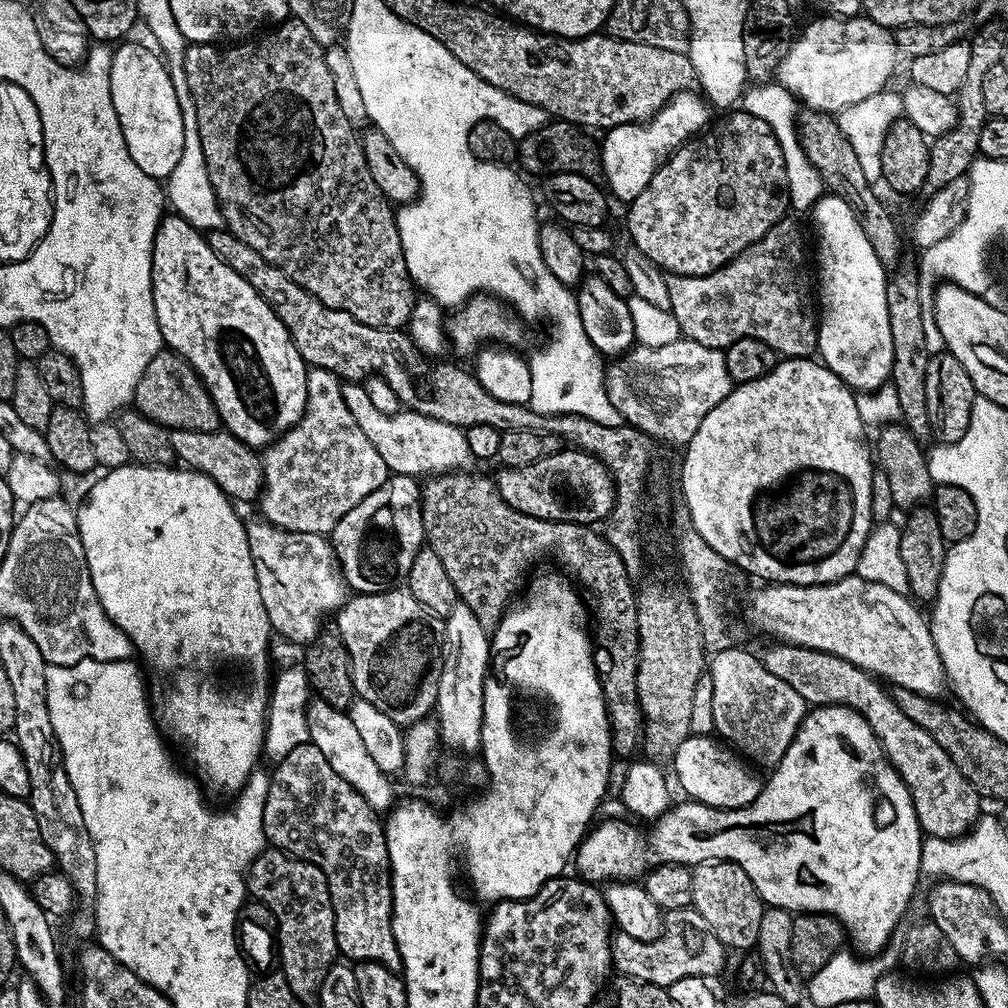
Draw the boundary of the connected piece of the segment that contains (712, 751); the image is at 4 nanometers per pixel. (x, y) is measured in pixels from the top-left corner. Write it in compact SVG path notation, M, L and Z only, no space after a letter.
M693 734L675 745L676 780L680 783L681 790L688 795L685 797L691 798L697 804L708 804L711 808L725 810L749 807L758 798L761 781L756 781L755 774L751 772L753 769L739 755L733 754L727 747L724 749L719 746L724 747L711 735Z

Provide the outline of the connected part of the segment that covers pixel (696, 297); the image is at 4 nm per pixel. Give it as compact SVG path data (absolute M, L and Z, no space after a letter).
M792 218L778 221L761 240L718 270L705 276L669 275L667 281L670 311L678 318L681 337L721 350L738 342L738 338L758 338L784 358L808 358L816 352L818 300L814 295L814 276L810 271L809 253L808 256L804 253L804 236Z

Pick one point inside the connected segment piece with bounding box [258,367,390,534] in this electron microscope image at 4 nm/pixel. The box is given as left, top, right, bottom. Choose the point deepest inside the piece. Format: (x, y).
(321, 468)

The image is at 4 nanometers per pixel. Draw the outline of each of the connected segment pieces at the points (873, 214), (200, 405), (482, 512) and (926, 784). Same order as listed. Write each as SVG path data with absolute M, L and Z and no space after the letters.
M804 110L796 117L796 133L800 135L800 145L806 158L810 158L810 162L823 178L825 189L841 196L850 210L854 210L862 231L874 248L874 254L878 254L878 262L882 262L886 270L895 269L901 263L900 232L896 229L896 220L888 213L887 206L876 197L876 192L872 189L875 187L868 181L866 174L862 174L862 166L858 166L858 154L854 154L839 123L827 112Z
M171 350L160 351L152 359L150 366L146 366L142 378L138 378L134 408L169 430L197 428L200 432L215 432L221 427L218 410L210 394L204 389L200 375L177 352Z
M472 470L442 472L433 474L423 481L424 489L419 489L418 499L427 547L432 548L434 554L438 554L446 574L450 574L450 582L454 582L457 597L479 620L485 615L497 618L503 616L510 607L510 601L513 599L511 596L516 592L516 583L524 575L527 577L528 567L547 552L552 552L554 559L561 560L577 581L584 580L585 586L592 591L592 596L596 599L594 659L596 673L600 675L600 685L604 687L604 699L608 706L614 744L617 749L634 747L640 732L642 736L642 717L640 706L636 702L636 671L640 639L636 617L636 592L634 587L632 588L633 577L628 568L601 533L599 536L596 530L583 524L558 524L555 520L539 520L522 514L514 510L514 506L506 506L504 499L496 493L495 483L489 477L487 480L486 477L475 476L474 473Z
M783 642L775 646L777 648L763 653L765 666L770 674L778 674L782 682L794 686L794 690L802 694L805 705L845 704L866 718L886 758L910 790L921 833L939 839L954 839L972 831L982 815L980 793L964 777L962 770L950 762L950 754L946 754L946 750L942 750L942 746L938 746L938 742L934 742L918 722L910 722L910 718L902 714L891 691L877 677L829 652Z

